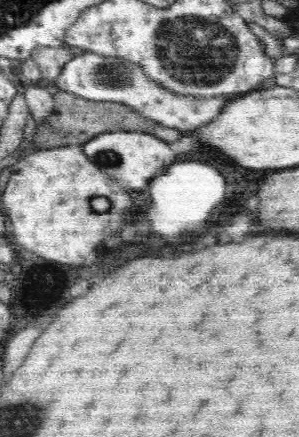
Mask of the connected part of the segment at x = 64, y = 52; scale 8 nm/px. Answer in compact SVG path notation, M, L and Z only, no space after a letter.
M69 45L59 46L59 48L46 48L45 46L36 48L35 52L31 53L30 58L39 65L39 71L41 71L40 84L55 84L60 69L73 56Z

